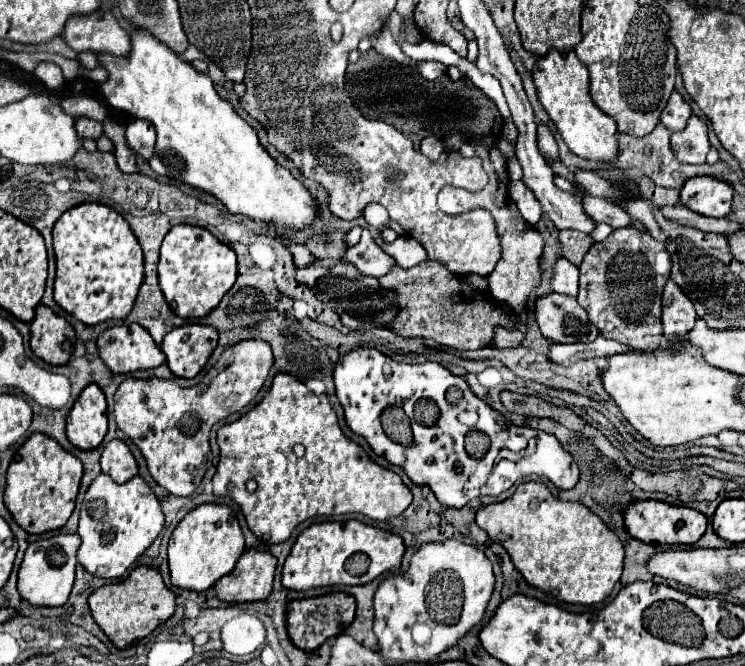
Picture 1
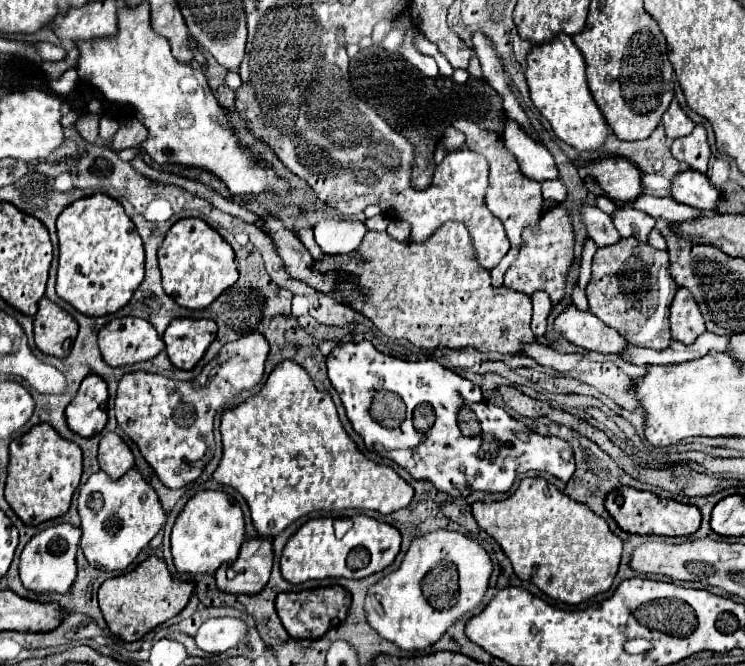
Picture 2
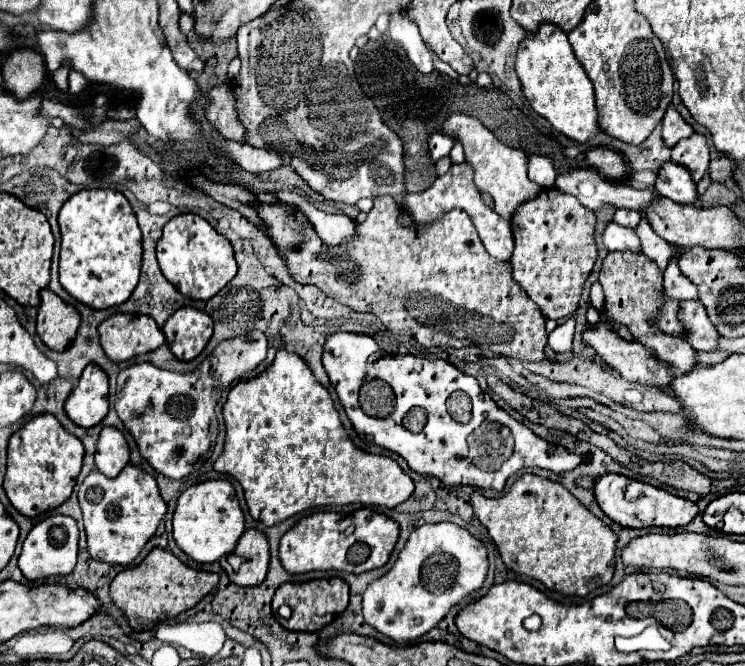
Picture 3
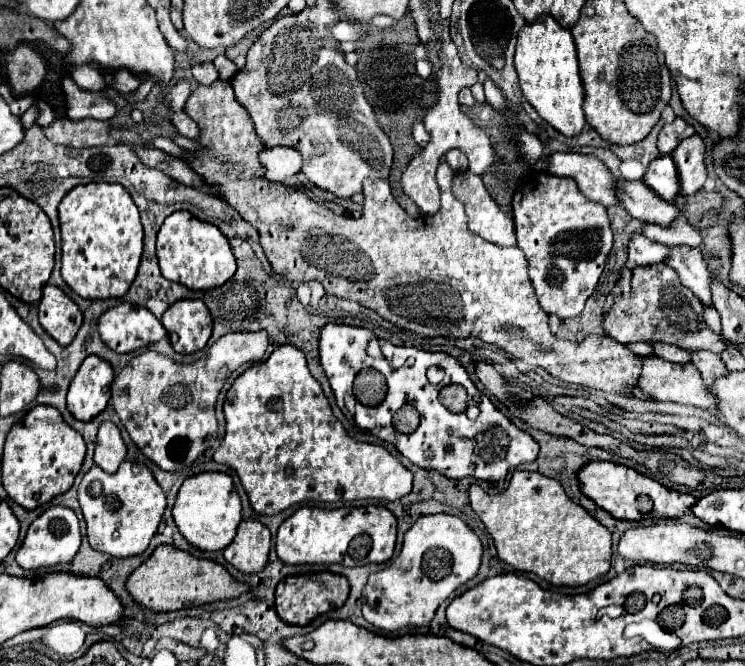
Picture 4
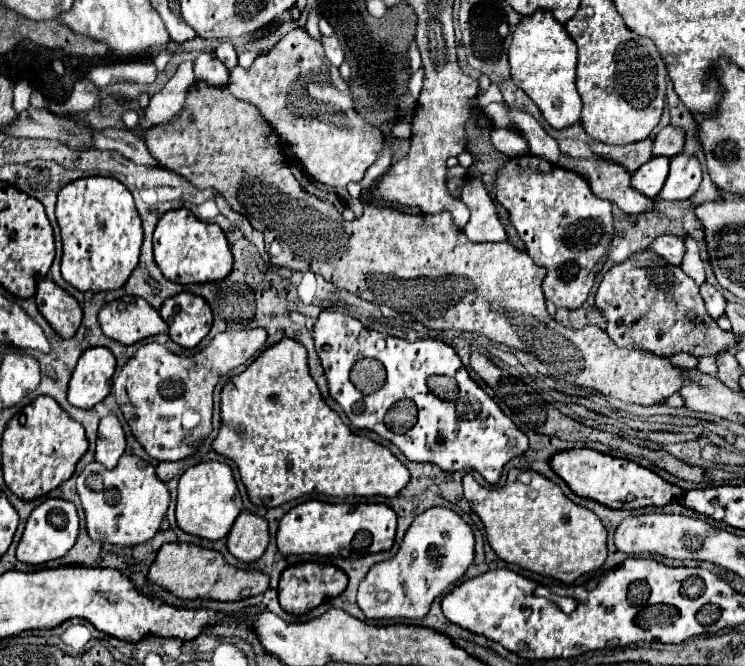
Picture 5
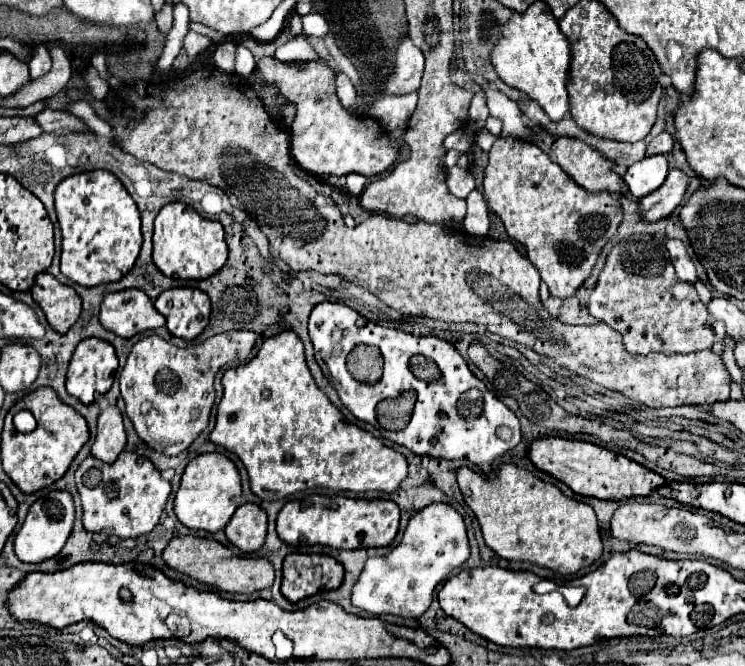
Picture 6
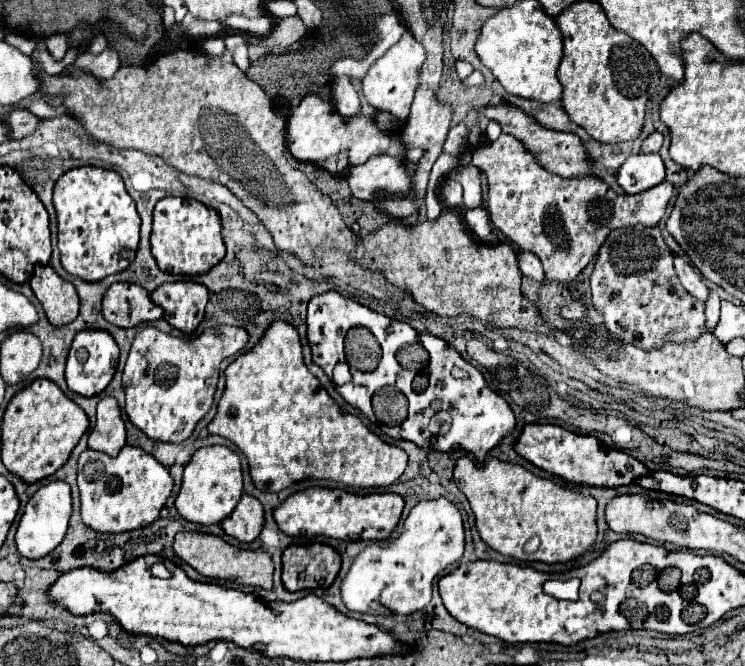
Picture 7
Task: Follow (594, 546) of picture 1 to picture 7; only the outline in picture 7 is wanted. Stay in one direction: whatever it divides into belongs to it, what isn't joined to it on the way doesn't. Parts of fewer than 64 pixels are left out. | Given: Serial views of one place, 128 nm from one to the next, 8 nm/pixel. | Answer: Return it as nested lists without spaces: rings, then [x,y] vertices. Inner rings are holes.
[[[462,456],[454,468],[454,480],[472,506],[480,538],[504,556],[524,562],[570,562],[582,556],[596,540],[596,500],[592,496],[554,484],[550,478],[540,478],[518,464],[498,458],[490,458],[488,464],[478,464]],[[532,536],[540,540],[540,546],[528,554],[524,544]]]

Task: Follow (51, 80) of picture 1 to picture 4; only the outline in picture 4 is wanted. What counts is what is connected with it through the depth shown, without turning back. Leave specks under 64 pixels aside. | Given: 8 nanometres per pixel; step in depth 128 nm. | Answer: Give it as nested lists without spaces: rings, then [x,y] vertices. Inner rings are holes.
[[[84,64],[84,68],[76,68],[76,70],[72,72],[72,80],[74,80],[80,88],[90,90],[90,92],[98,92],[98,90],[106,88],[102,72],[100,72],[98,68],[94,68],[94,66],[88,66],[88,64]]]

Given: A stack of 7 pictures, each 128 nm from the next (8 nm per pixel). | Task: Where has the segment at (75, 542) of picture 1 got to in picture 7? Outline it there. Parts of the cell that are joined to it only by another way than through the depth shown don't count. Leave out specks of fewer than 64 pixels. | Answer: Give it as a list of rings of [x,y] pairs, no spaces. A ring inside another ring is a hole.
[[[54,480],[46,486],[42,486],[26,504],[24,514],[20,518],[18,530],[16,530],[16,546],[18,552],[24,558],[42,558],[48,552],[52,552],[64,538],[68,530],[68,520],[72,514],[72,498],[70,498],[70,486],[62,480]]]

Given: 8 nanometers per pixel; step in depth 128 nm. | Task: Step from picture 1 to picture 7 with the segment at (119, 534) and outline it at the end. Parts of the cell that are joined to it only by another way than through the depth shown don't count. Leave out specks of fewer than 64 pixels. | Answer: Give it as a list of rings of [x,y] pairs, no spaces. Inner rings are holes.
[[[126,444],[116,458],[92,448],[84,450],[78,458],[78,488],[84,524],[96,532],[118,534],[152,524],[170,496],[174,480],[152,454]]]

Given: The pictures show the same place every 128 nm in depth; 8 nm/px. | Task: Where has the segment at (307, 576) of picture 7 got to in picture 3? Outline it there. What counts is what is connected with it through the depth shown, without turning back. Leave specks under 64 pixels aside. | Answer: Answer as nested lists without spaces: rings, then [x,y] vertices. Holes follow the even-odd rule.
[[[328,578],[328,580],[310,580],[310,582],[286,582],[282,584],[272,600],[272,612],[276,620],[296,632],[314,632],[332,622],[336,616],[340,616],[348,606],[348,584],[342,578]],[[282,604],[288,604],[292,608],[292,616],[288,620],[278,616],[278,608]]]

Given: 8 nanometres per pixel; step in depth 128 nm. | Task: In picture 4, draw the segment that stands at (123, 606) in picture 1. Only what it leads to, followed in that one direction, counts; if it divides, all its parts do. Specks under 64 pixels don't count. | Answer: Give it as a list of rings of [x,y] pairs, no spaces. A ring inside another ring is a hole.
[[[158,546],[152,556],[130,574],[126,588],[138,604],[156,612],[172,612],[180,608],[210,604],[216,600],[230,600],[250,590],[248,584],[234,580],[218,562],[196,558],[176,546]]]

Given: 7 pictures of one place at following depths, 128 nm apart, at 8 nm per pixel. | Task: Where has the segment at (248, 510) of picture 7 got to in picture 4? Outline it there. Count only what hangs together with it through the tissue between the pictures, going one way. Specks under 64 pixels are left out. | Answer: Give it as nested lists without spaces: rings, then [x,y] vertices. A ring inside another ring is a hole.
[[[242,520],[236,538],[224,548],[224,558],[246,574],[260,572],[268,562],[270,530],[258,520]]]

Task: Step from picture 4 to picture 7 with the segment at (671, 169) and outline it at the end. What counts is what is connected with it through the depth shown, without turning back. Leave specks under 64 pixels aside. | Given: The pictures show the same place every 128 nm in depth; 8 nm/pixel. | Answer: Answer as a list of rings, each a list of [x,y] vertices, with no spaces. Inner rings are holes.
[[[660,154],[632,156],[616,172],[616,180],[626,194],[640,194],[646,188],[660,184],[664,176],[666,176],[666,168]]]

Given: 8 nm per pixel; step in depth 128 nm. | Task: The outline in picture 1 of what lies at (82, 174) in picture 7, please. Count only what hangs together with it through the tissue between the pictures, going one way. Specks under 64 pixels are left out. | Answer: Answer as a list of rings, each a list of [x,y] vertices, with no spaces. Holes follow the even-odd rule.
[[[84,202],[66,210],[54,224],[54,300],[84,324],[100,324],[130,314],[144,278],[142,248],[128,222],[110,206]]]

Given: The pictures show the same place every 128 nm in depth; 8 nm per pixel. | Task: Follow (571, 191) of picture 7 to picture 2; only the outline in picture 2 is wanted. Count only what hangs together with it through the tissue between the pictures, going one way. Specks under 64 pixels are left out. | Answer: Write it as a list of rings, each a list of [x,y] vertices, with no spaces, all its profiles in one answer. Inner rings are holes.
[[[698,124],[692,130],[692,134],[684,138],[676,138],[672,144],[672,150],[674,150],[672,156],[678,162],[684,162],[698,172],[706,172],[706,166],[710,160],[710,146],[706,140],[706,128],[702,124]],[[554,204],[552,208],[544,210],[540,220],[536,224],[530,224],[522,232],[522,248],[518,252],[518,258],[512,262],[504,276],[504,286],[524,292],[532,296],[538,290],[548,292],[552,304],[556,306],[564,296],[566,288],[566,276],[568,270],[576,258],[574,254],[574,226],[568,210],[560,204]]]

